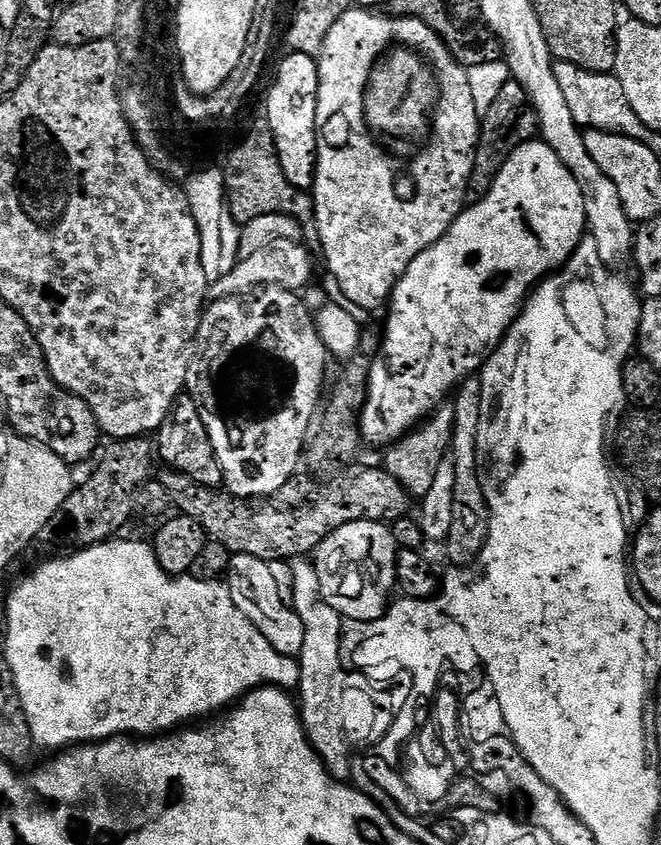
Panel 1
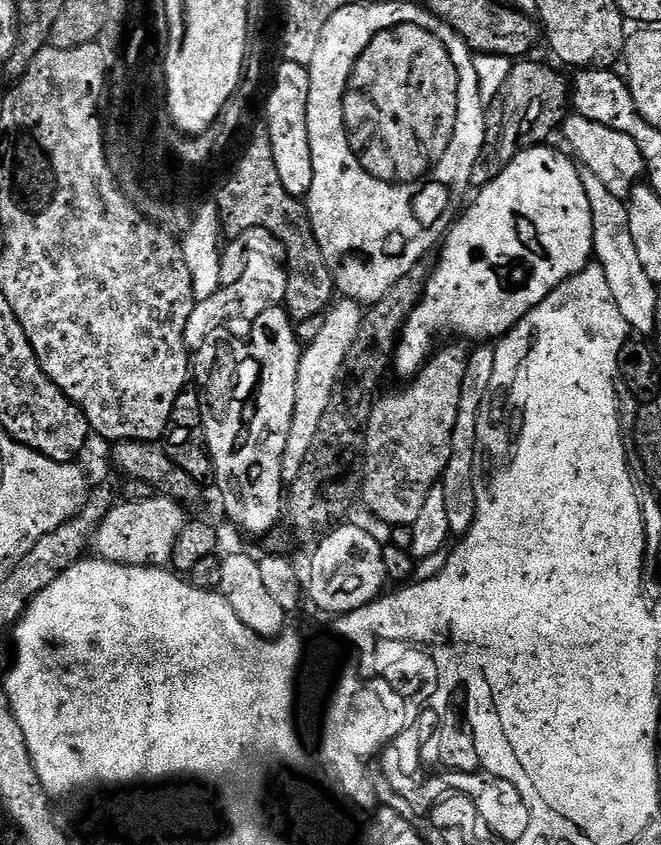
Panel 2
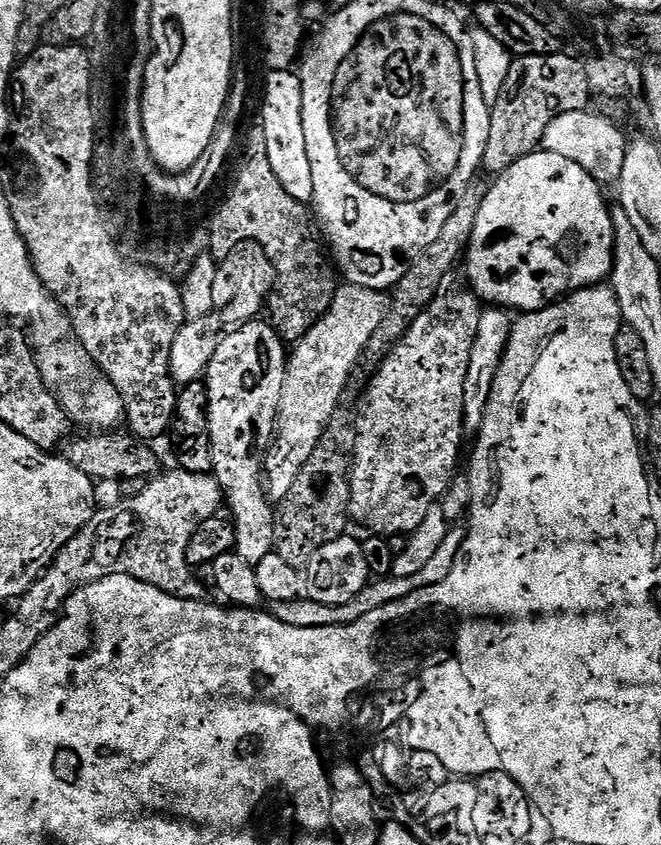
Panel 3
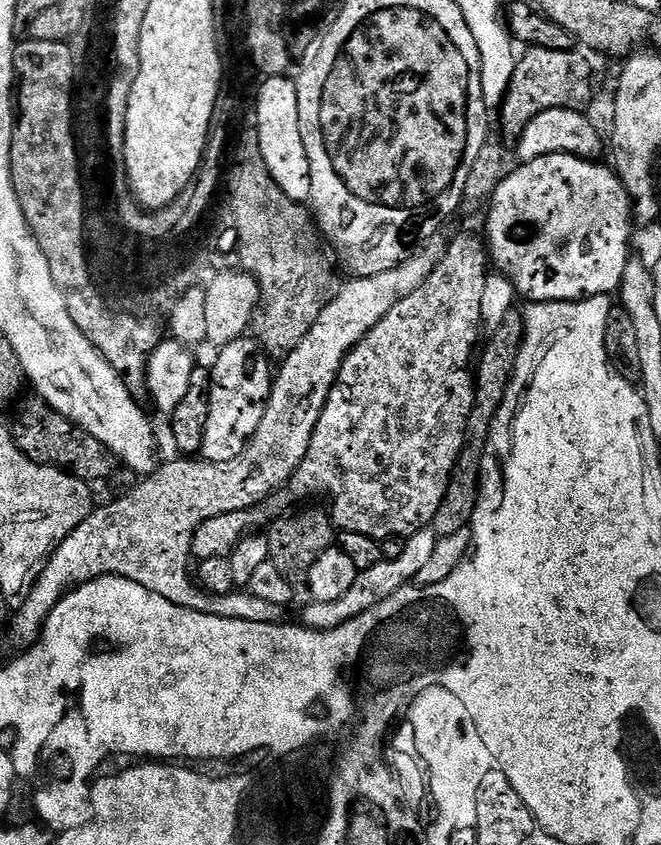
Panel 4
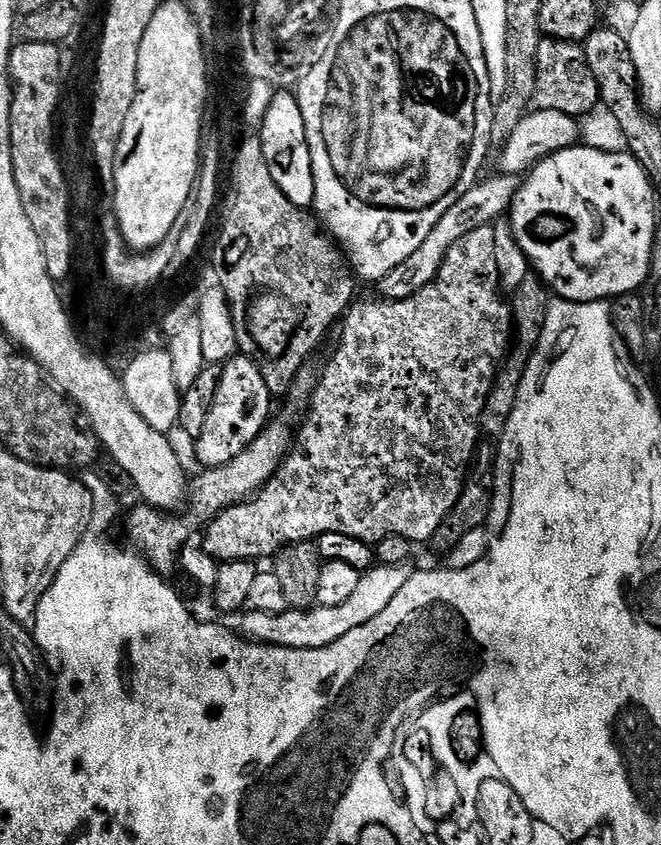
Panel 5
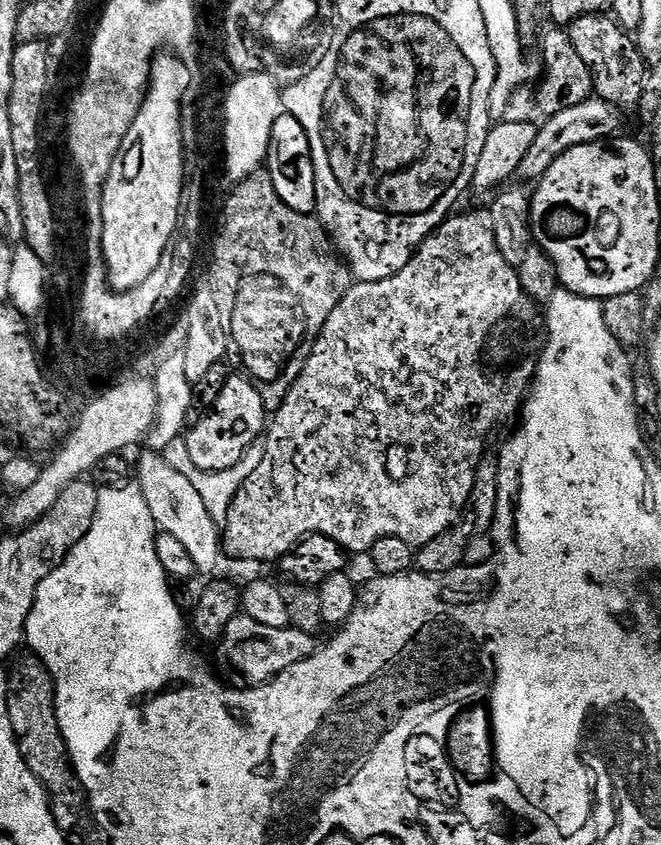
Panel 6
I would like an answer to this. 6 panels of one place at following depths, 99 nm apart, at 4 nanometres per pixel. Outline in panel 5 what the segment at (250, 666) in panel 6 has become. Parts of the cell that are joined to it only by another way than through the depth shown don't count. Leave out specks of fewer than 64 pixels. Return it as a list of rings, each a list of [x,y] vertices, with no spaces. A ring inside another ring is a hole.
[[[407,563],[400,565],[373,566],[361,575],[354,594],[340,606],[315,606],[306,610],[289,607],[282,614],[266,614],[265,612],[245,611],[239,617],[239,631],[249,640],[262,644],[281,644],[283,648],[325,648],[330,642],[338,642],[350,634],[350,630],[358,630],[358,626],[366,626],[370,618],[378,618],[390,602],[398,595],[398,590],[406,586],[406,582],[414,575]]]

